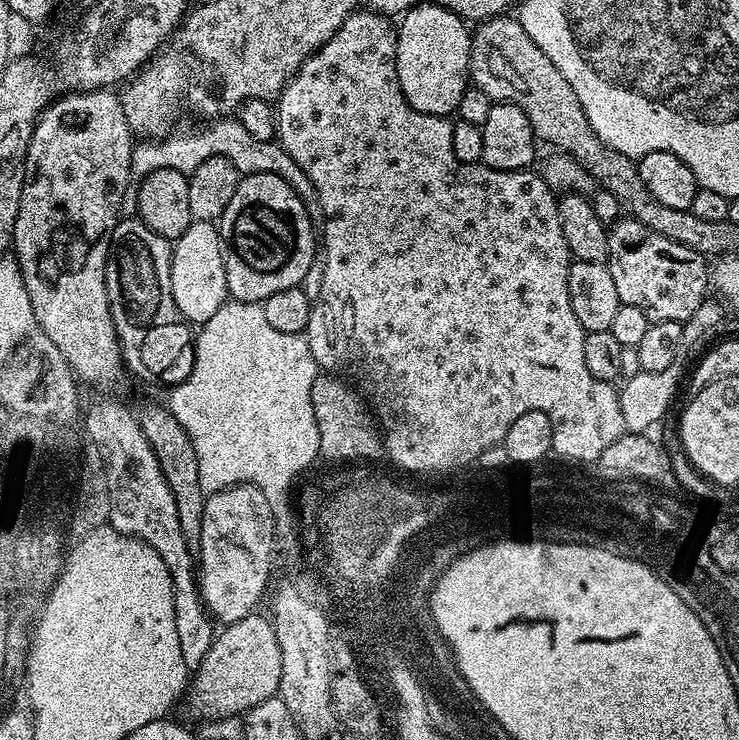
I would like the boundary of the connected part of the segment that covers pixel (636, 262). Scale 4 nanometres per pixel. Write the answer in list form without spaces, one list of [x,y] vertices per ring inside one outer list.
[[[620,218],[608,228],[608,269],[610,278],[614,278],[614,287],[618,289],[618,298],[622,304],[638,306],[649,321],[678,320],[686,321],[702,306],[702,302],[710,292],[710,264],[705,257],[662,234],[648,229],[640,221],[633,218]]]

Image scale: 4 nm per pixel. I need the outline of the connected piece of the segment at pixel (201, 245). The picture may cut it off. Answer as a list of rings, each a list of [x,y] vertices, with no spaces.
[[[193,220],[186,234],[174,241],[172,250],[172,269],[170,270],[170,290],[178,306],[181,317],[196,326],[203,326],[207,320],[214,318],[218,310],[229,299],[226,286],[226,266],[224,265],[224,244],[220,241],[220,229],[211,220]]]

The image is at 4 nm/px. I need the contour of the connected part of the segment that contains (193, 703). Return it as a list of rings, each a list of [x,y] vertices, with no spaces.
[[[260,615],[247,616],[215,633],[210,650],[206,650],[206,658],[202,658],[186,689],[188,708],[194,715],[204,716],[200,718],[205,721],[236,718],[259,709],[279,693],[282,650],[271,619]]]

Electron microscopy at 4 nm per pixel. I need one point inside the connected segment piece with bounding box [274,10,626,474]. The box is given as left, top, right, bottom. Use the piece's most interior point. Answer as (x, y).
(444, 299)

